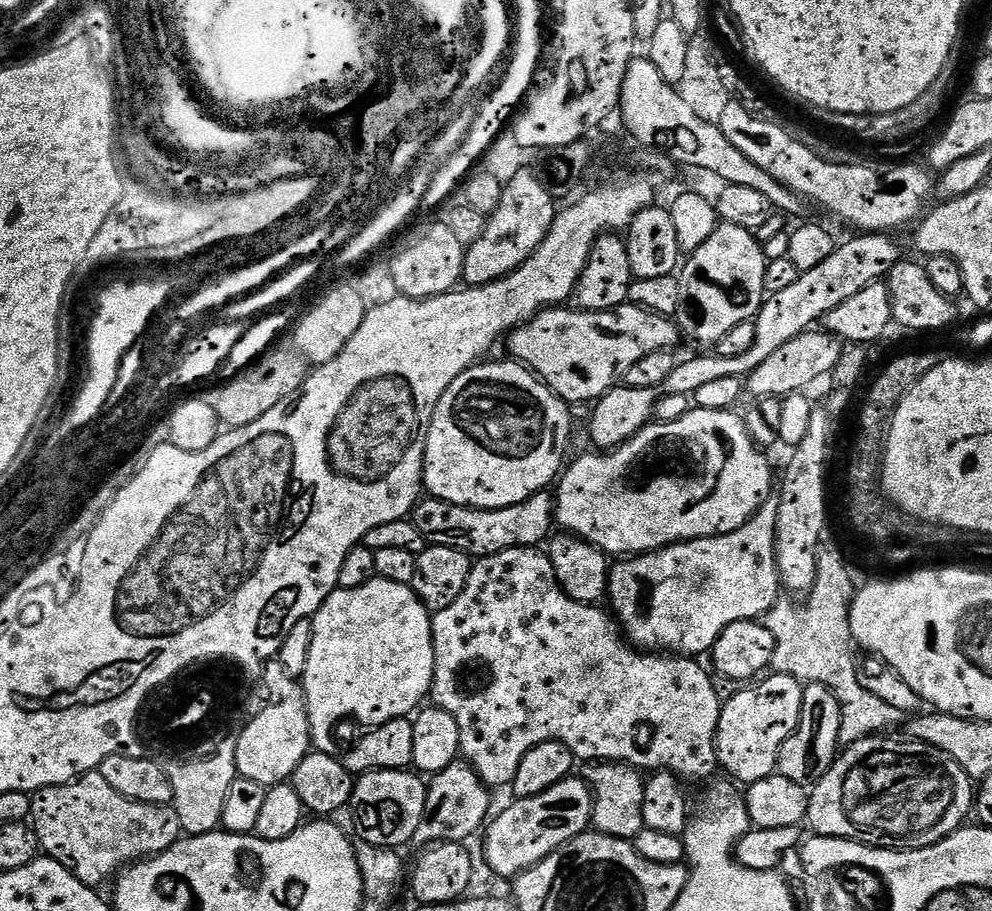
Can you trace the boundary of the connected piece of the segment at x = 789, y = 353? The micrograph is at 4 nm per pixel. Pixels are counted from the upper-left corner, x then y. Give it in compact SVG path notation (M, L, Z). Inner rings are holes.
M809 330L798 334L798 338L790 338L790 342L782 345L758 368L747 376L745 389L754 398L766 396L783 398L795 392L808 390L815 380L820 380L824 375L832 374L839 362L842 353L840 337L833 336L827 330Z

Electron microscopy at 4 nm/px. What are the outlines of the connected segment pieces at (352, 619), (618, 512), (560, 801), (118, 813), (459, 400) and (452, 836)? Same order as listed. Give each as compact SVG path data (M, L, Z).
M377 578L366 582L366 586L337 587L326 602L322 602L311 621L314 642L310 642L310 662L306 662L302 683L315 751L337 755L336 736L332 731L336 723L347 716L353 716L363 726L385 724L411 717L429 699L436 677L432 616L409 585Z
M693 407L686 415L674 422L665 424L651 422L645 425L640 432L634 434L626 443L613 451L597 451L595 454L586 455L578 461L569 463L559 477L560 489L555 489L554 492L555 523L559 527L561 524L564 527L561 529L565 533L578 536L582 540L589 540L594 547L612 558L631 558L637 554L654 552L685 540L697 540L703 536L721 536L738 530L758 511L764 501L773 495L774 484L772 488L772 468L768 465L767 458L760 453L761 449L752 440L743 419L739 415L735 416L736 414L732 410L723 412L722 410L702 410Z
M576 774L550 786L550 790L542 794L525 800L513 799L511 803L509 808L491 817L483 833L484 860L500 876L515 878L530 870L566 842L589 831L592 822L592 790Z
M99 770L68 784L41 788L32 796L30 823L38 834L41 853L62 862L87 888L95 889L121 870L164 852L182 836L172 807L134 802L118 794Z
M505 358L497 364L488 364L489 362L477 362L471 368L467 368L458 378L454 378L452 385L442 394L438 406L434 410L434 418L430 422L430 430L426 438L426 450L424 451L424 488L427 495L433 500L445 500L458 506L467 508L505 508L514 506L526 498L530 498L535 492L543 492L549 487L548 483L555 481L561 475L565 467L563 451L566 450L566 442L572 432L574 417L571 416L569 405L555 396L548 389L544 381L536 373L532 372L523 364L511 359Z
M457 760L451 763L446 770L435 773L428 787L426 810L423 812L418 829L415 830L412 844L418 848L429 848L444 843L465 843L474 833L478 831L478 834L483 829L491 813L490 795L492 794L488 786L484 785L468 761Z

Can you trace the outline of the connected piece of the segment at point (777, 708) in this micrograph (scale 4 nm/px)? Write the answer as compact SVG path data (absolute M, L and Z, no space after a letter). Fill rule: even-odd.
M777 674L764 679L755 686L745 687L748 688L745 692L723 701L716 731L719 767L723 771L725 768L729 772L725 773L733 781L744 786L752 785L777 771L782 746L798 726L800 711L804 705L805 685L799 680ZM756 686L757 688L752 688Z

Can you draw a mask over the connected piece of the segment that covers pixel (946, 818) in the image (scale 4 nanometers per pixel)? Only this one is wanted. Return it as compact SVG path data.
M877 734L877 735L870 735L865 737L864 740L856 741L853 745L845 747L843 751L837 755L836 760L830 766L830 770L826 770L826 774L821 778L821 780L815 781L811 785L810 788L810 795L808 797L808 818L806 821L807 827L812 827L811 830L817 836L833 836L835 840L857 840L858 842L862 842L863 844L873 844L876 848L898 848L898 849L905 849L905 848L929 848L930 846L934 846L938 842L942 842L944 839L947 838L950 834L954 834L959 830L959 828L965 827L966 821L964 820L970 813L973 811L974 808L974 784L973 781L969 780L968 775L962 770L962 766L958 766L958 762L954 762L954 758L950 754L946 754L942 750L938 750L934 746L930 746L929 744L923 744L920 740L913 740L911 738L903 738L904 740L887 740L887 735L884 734Z

